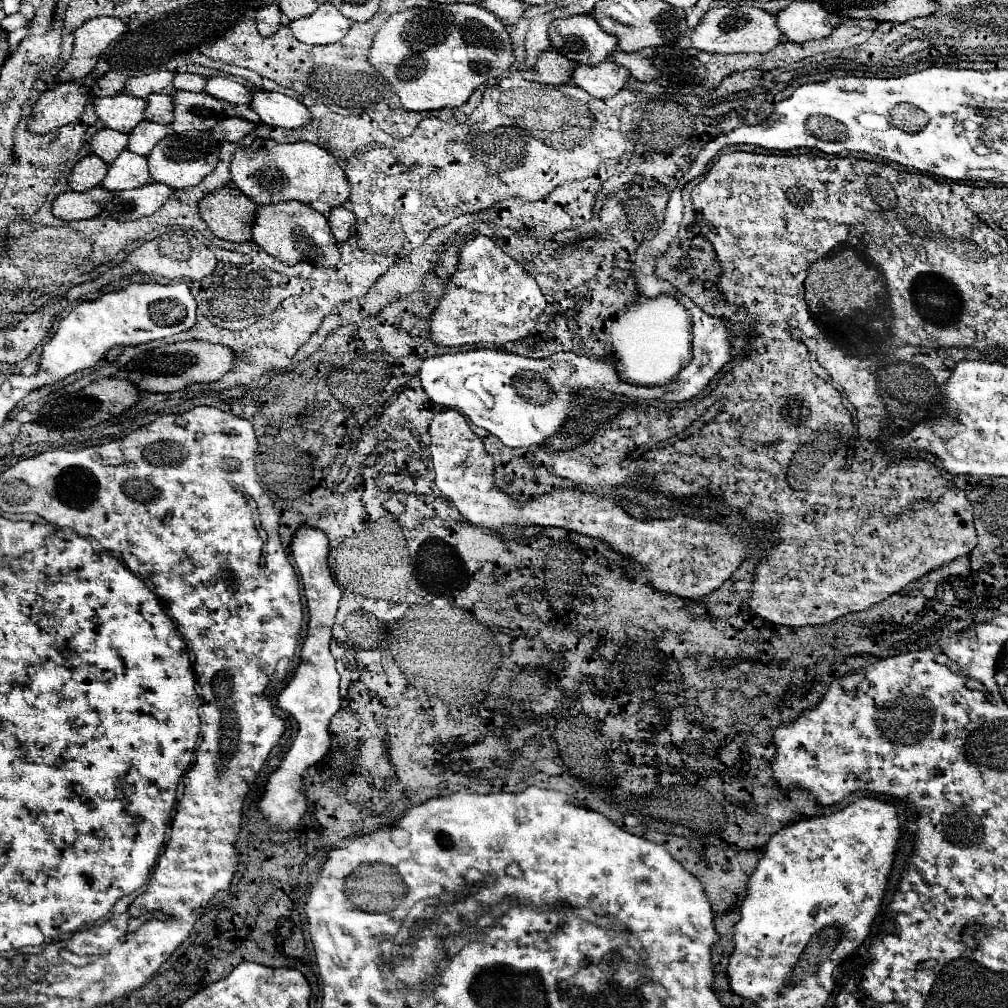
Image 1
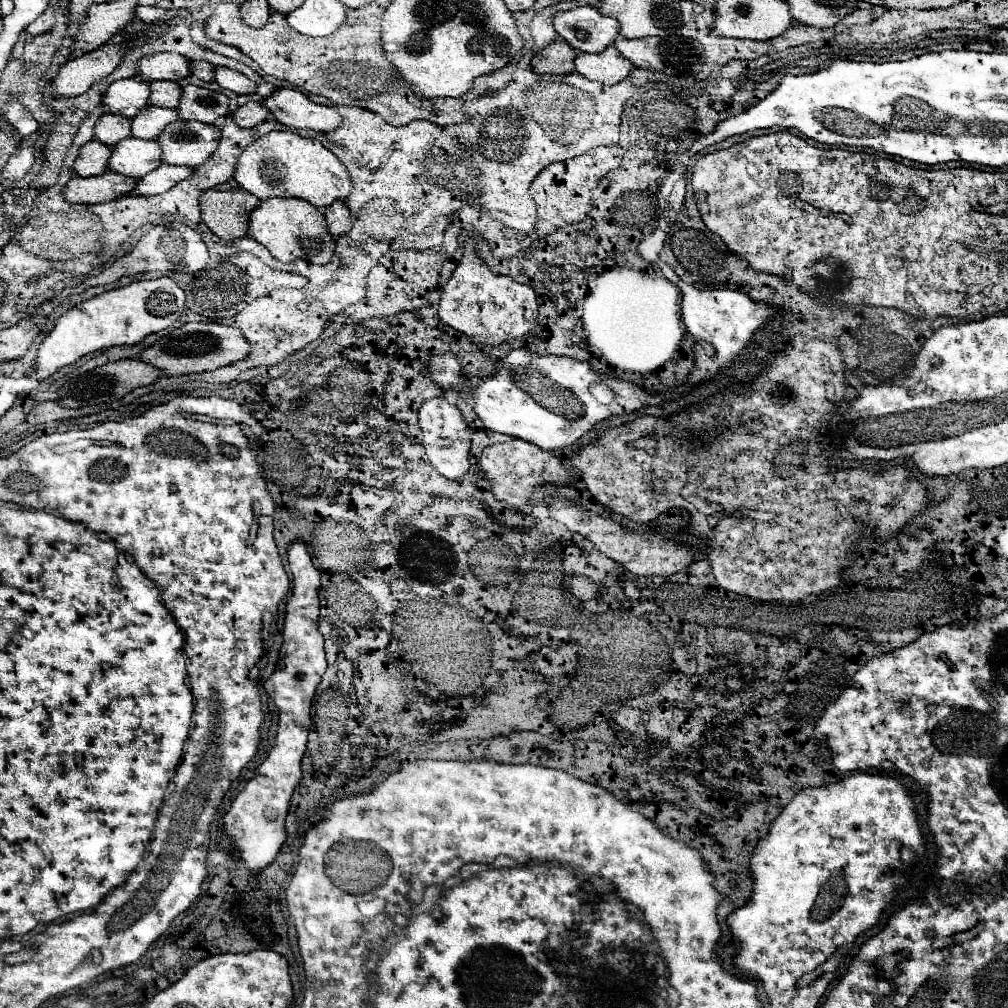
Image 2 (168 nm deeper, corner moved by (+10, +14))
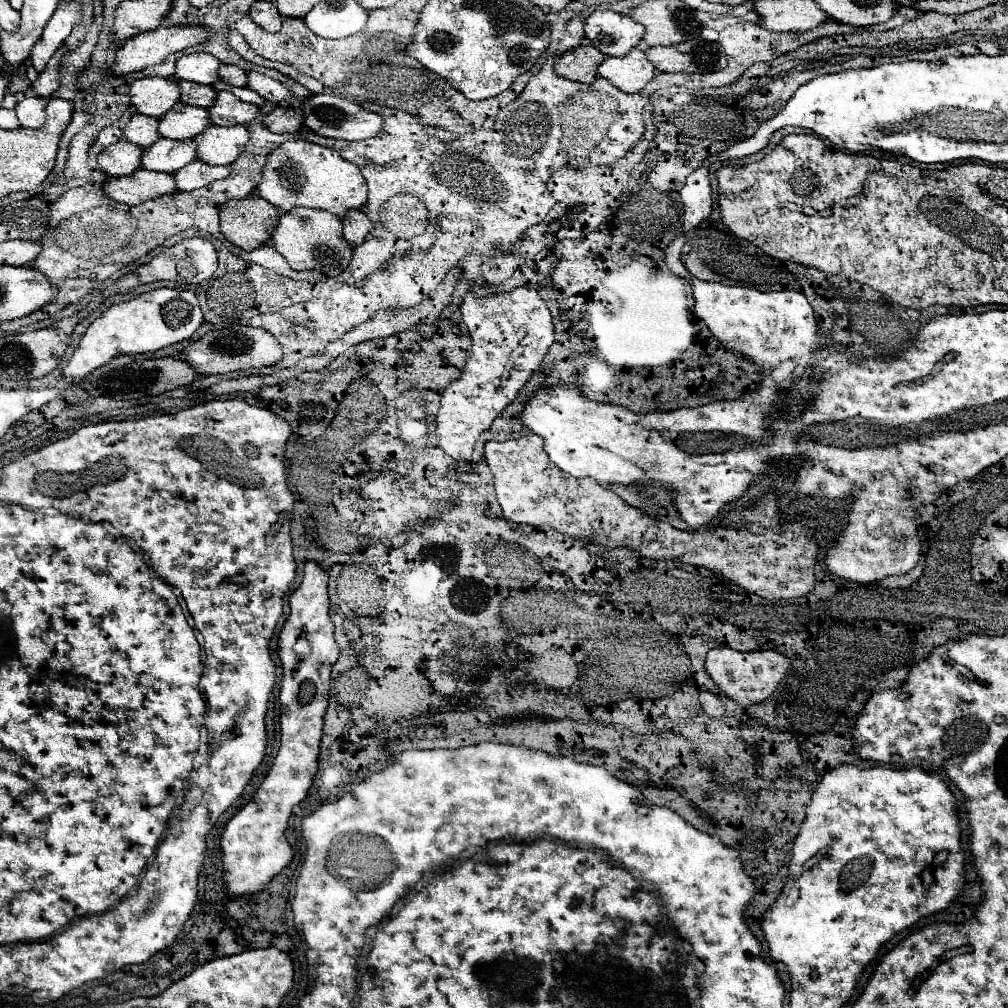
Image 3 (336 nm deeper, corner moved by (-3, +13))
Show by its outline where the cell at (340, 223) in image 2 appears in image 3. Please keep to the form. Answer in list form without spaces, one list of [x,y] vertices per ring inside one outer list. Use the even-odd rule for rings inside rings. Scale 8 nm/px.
[[[353,209],[343,219],[343,237],[349,241],[351,247],[359,245],[373,229],[373,223],[361,209]]]

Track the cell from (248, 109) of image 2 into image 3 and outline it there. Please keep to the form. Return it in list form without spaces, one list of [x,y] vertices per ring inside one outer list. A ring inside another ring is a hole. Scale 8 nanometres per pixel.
[[[275,107],[269,115],[265,115],[267,129],[273,133],[297,133],[303,125],[303,109],[301,107]]]

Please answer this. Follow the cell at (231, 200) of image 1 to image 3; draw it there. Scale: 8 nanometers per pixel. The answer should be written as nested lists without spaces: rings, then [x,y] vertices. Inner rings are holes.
[[[249,195],[243,201],[227,201],[221,207],[221,233],[243,251],[253,251],[269,243],[277,227],[281,211],[259,195]]]

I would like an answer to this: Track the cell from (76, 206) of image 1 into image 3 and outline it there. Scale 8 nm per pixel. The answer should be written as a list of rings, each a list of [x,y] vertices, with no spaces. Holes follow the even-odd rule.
[[[137,169],[131,175],[113,177],[103,185],[103,191],[119,203],[141,205],[153,197],[175,193],[175,179],[171,173],[155,173]]]

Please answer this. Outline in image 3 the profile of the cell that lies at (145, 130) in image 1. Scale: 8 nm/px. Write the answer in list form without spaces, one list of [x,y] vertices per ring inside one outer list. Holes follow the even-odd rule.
[[[177,103],[159,119],[159,133],[167,139],[193,139],[211,125],[207,109]]]

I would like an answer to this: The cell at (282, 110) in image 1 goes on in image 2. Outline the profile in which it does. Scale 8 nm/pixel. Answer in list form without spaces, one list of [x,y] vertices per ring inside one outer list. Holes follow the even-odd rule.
[[[278,88],[268,98],[262,100],[262,106],[288,128],[310,128],[320,132],[330,132],[340,126],[342,118],[330,106],[320,106],[310,102],[300,90]]]

